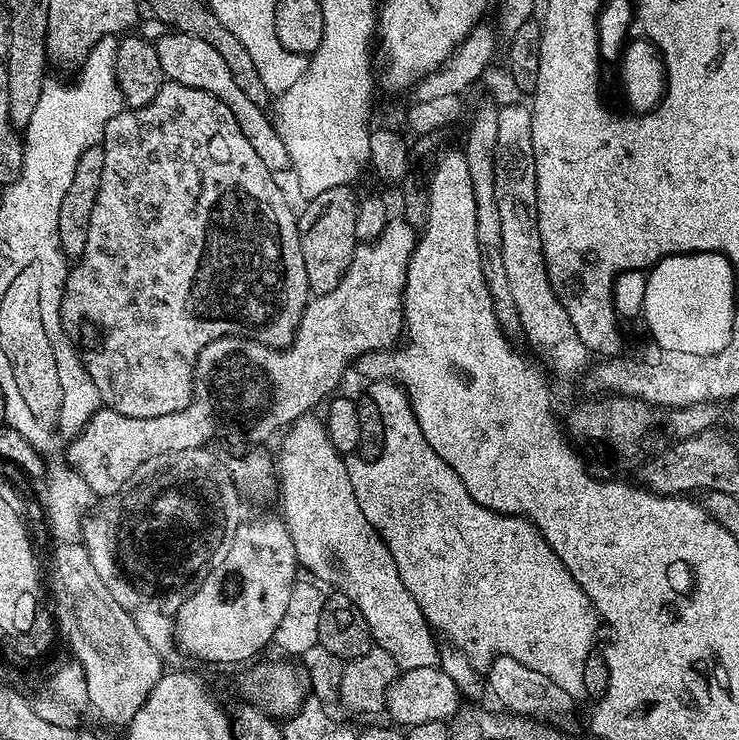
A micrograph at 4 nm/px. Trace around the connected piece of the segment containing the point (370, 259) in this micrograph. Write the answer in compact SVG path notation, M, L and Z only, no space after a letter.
M389 219L376 240L361 243L357 247L342 282L338 282L334 290L309 299L300 324L296 327L296 336L286 348L271 348L241 336L223 336L210 342L198 354L196 372L192 375L192 401L182 410L147 420L126 418L112 408L101 407L88 419L80 435L68 445L66 457L72 467L69 469L85 480L97 497L115 497L132 477L134 470L138 470L142 462L158 458L158 454L170 454L170 450L203 448L216 439L245 440L248 446L260 446L263 440L275 434L276 428L287 429L298 417L309 415L315 409L312 408L315 404L323 405L339 389L336 387L340 384L340 375L347 368L349 371L353 367L357 356L391 349L401 339L406 328L404 287L410 284L408 263L417 239L417 229L407 220Z

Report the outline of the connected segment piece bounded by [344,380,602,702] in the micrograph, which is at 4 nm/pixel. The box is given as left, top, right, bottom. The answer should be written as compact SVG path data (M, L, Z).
M378 380L371 385L371 388L372 401L378 406L384 419L382 433L384 449L381 450L377 460L363 460L360 454L345 455L346 474L350 474L350 486L354 486L354 498L358 498L358 506L362 506L362 514L366 514L366 522L370 522L370 526L374 526L374 530L380 535L382 542L386 542L386 546L398 566L398 574L402 578L406 590L410 590L414 602L418 602L422 614L428 619L429 628L435 630L439 635L441 632L448 639L446 641L451 647L463 651L476 669L487 669L497 656L509 656L538 670L538 674L546 674L546 678L550 678L550 682L558 682L558 686L562 686L562 690L566 690L566 694L570 694L573 701L587 701L589 694L586 690L586 678L582 678L582 670L586 666L586 658L594 650L595 644L592 643L596 640L596 631L602 628L602 621L597 616L596 608L590 602L590 598L582 590L582 586L578 586L578 582L574 582L570 570L566 570L566 566L558 558L558 554L554 554L554 550L548 545L546 538L532 525L532 521L528 517L503 516L502 513L490 510L486 506L474 502L474 498L470 498L470 494L458 478L458 474L454 474L452 467L446 462L442 462L442 458L438 458L438 454L426 442L416 421L416 415L412 413L412 408L408 405L408 394L399 384L394 384L390 380Z

